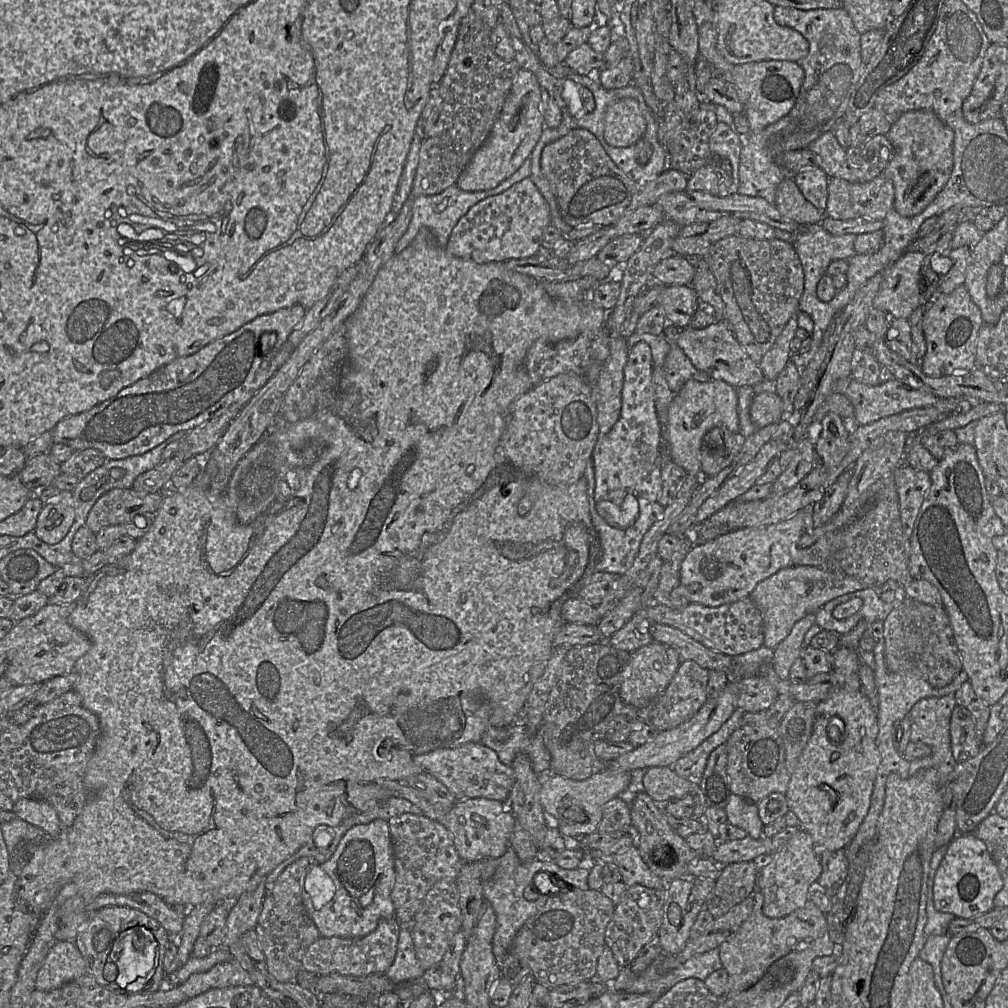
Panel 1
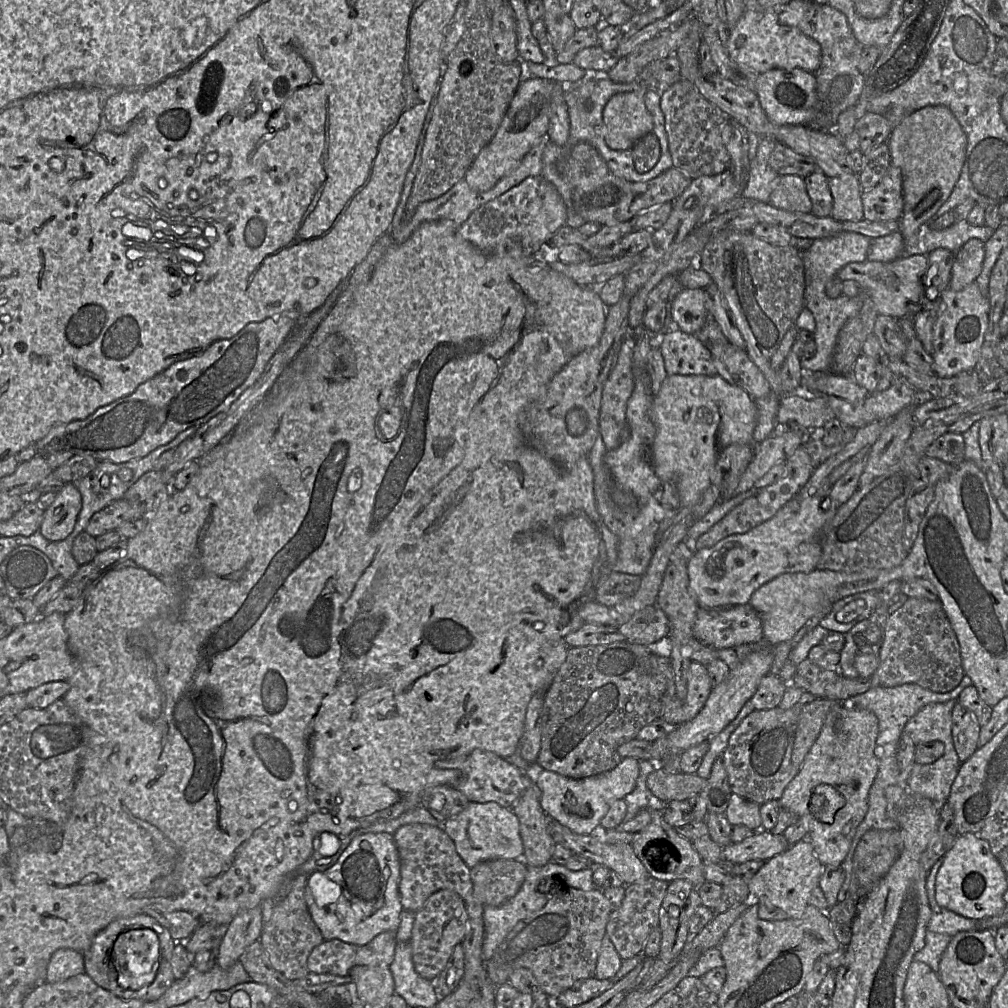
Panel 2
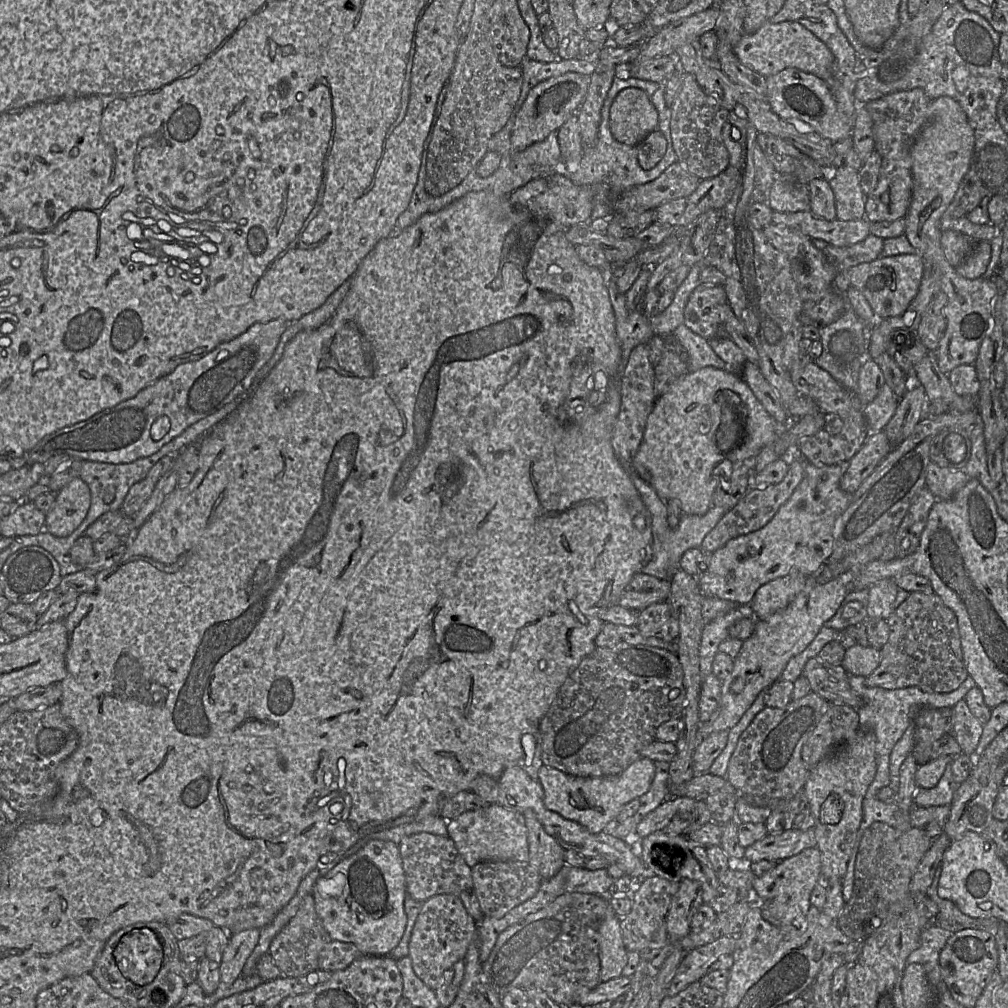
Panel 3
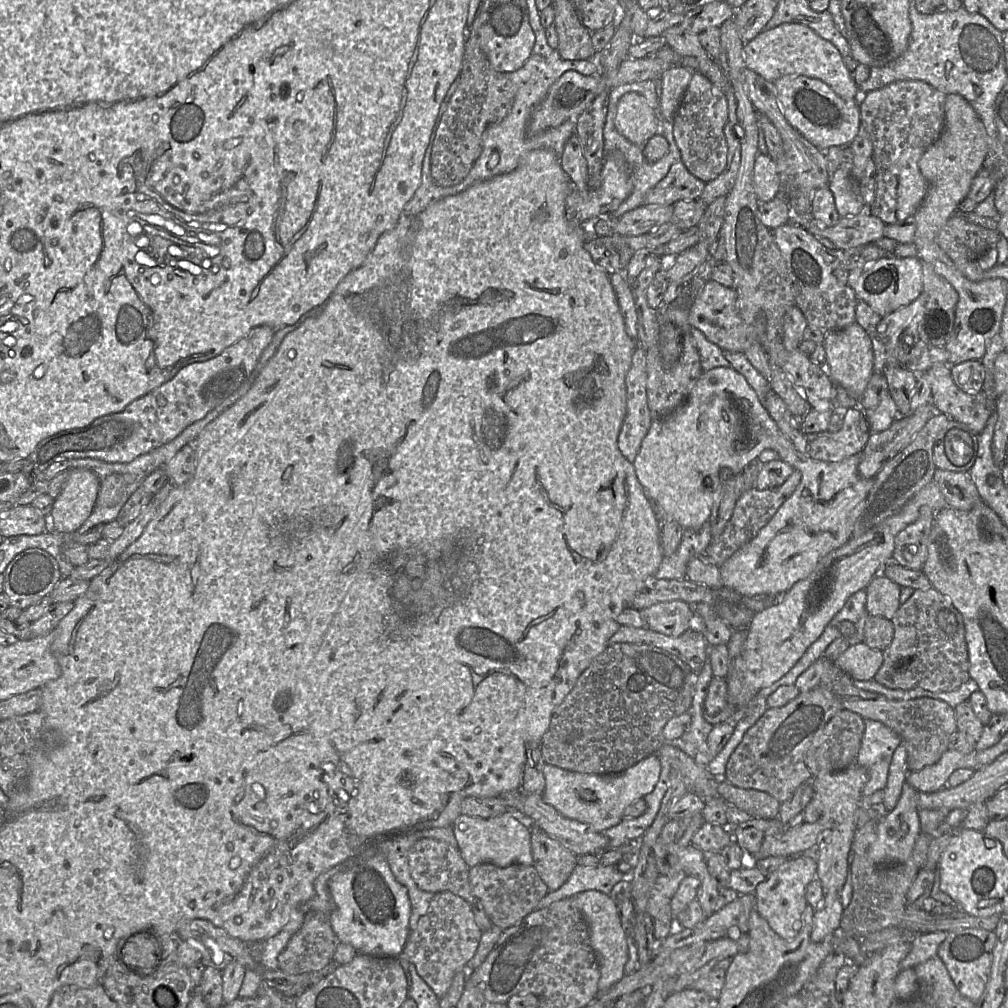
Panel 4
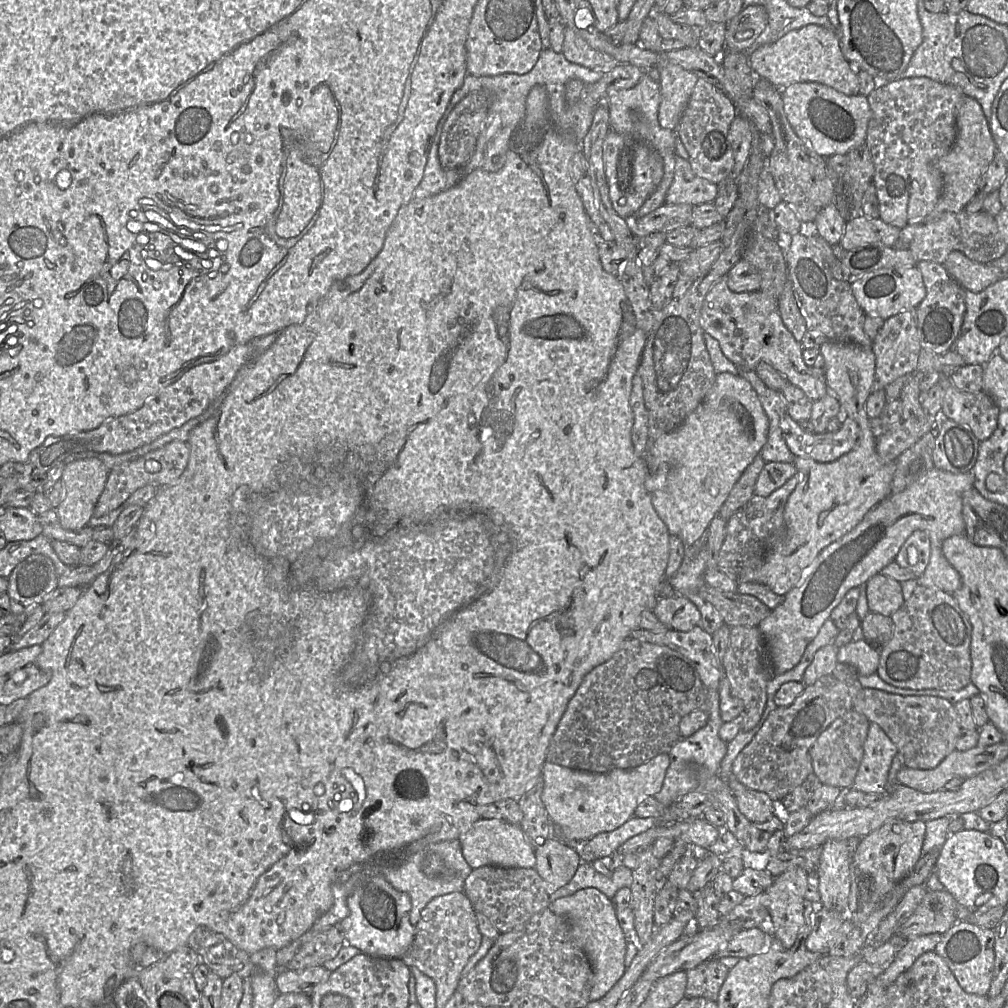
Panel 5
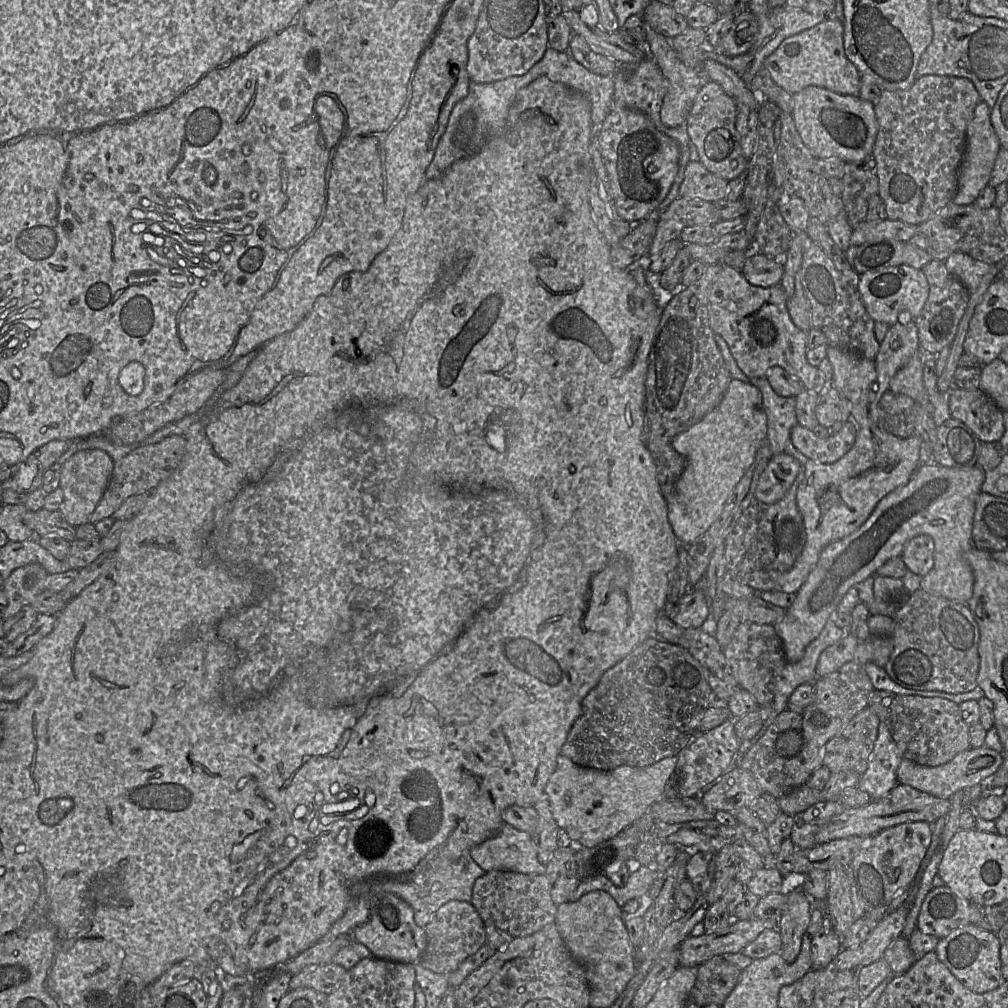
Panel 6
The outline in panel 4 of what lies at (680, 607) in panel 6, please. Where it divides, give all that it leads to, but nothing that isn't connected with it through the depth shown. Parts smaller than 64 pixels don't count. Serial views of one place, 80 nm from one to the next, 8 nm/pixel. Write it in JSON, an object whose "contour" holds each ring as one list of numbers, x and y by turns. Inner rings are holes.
{"contour":[[681,600,660,602,644,610,641,615,647,628,670,637,678,637,690,628,694,616,692,606]]}

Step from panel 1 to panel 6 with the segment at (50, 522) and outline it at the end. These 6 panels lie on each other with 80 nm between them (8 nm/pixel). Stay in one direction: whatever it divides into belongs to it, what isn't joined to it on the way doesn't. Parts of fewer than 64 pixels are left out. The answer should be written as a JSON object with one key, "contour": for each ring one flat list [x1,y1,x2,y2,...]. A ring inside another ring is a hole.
{"contour":[[100,449,78,451,62,464,59,487,63,491,63,502,58,511,68,524,76,528,89,522,91,514,109,485,113,468,112,458]]}

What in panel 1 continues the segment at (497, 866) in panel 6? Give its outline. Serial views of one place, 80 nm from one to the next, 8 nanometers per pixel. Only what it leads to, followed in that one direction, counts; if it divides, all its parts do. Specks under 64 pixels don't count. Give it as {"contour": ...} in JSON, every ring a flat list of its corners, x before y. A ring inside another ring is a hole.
{"contour":[[469,798,457,801,439,822,451,833,455,849,463,862,476,862,500,858,506,853,516,818,506,803,486,798]]}

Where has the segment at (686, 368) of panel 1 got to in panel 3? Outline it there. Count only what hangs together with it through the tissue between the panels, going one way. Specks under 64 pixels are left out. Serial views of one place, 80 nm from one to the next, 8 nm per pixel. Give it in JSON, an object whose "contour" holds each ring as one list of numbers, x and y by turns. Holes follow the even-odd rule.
{"contour":[[684,323,679,326,669,337,680,344,688,354,689,373,699,371,706,367,727,370,725,363,709,345,705,338,695,334]]}

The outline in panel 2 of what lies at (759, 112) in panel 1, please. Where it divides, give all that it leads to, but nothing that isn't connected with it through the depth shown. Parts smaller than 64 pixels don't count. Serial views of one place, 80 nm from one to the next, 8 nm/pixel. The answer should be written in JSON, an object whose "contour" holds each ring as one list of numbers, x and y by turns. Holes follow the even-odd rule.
{"contour":[[772,69,758,75,754,92,768,119,777,125,810,125,817,115,816,79,803,69]]}

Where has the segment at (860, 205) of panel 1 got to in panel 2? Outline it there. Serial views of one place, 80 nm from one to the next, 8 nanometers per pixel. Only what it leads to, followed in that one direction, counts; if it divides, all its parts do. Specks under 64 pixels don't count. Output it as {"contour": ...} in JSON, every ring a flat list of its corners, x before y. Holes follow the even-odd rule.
{"contour":[[891,164,875,187,862,191,862,204,864,219,899,220,904,208,901,170]]}

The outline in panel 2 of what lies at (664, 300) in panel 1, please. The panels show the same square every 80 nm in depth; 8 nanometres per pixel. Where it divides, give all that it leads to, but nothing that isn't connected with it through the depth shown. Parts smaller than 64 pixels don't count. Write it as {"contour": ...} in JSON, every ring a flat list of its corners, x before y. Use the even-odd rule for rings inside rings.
{"contour":[[682,288,669,302,670,314,678,327,696,334,710,315,706,307,706,292,701,288]]}

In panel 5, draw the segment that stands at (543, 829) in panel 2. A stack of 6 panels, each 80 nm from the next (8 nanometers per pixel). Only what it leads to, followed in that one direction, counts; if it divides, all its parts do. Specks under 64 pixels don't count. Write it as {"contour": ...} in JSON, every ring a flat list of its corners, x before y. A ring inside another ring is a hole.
{"contour":[[549,838,534,849,535,870,546,882,549,896,570,882,580,865,577,851,560,838]]}

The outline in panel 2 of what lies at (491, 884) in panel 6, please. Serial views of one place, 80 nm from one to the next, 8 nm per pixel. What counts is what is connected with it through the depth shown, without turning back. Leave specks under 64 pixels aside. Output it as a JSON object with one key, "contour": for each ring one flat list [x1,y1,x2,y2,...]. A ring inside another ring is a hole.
{"contour":[[522,858,481,862,470,868,473,896,483,906,501,906,517,894,526,873]]}

